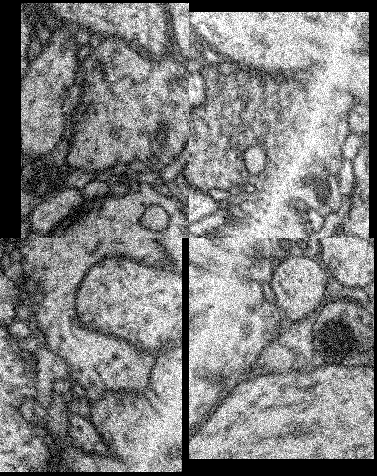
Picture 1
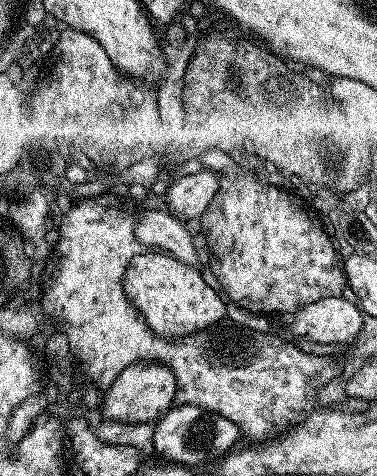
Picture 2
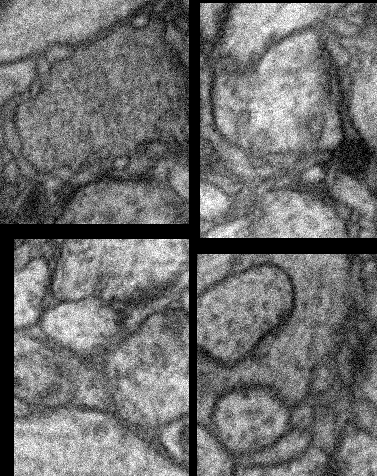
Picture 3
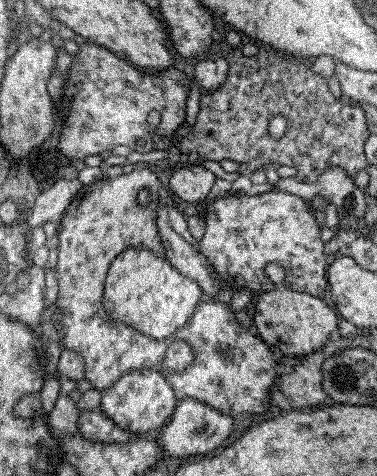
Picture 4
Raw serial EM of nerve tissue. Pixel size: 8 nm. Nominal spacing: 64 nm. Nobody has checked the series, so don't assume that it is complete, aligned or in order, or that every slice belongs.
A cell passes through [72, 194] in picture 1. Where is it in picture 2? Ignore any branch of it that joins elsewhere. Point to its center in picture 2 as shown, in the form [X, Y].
[29, 219]

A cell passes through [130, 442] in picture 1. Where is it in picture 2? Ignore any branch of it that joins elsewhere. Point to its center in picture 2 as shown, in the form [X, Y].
[140, 392]

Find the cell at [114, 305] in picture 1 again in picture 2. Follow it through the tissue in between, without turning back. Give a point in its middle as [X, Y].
[171, 295]

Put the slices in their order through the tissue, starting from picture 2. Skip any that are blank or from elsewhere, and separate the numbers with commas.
2, 3, 4, 1

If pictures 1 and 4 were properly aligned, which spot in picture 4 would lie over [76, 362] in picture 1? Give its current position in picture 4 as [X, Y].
[93, 355]

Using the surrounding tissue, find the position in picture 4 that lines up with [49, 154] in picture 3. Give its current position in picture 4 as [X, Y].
[339, 163]

